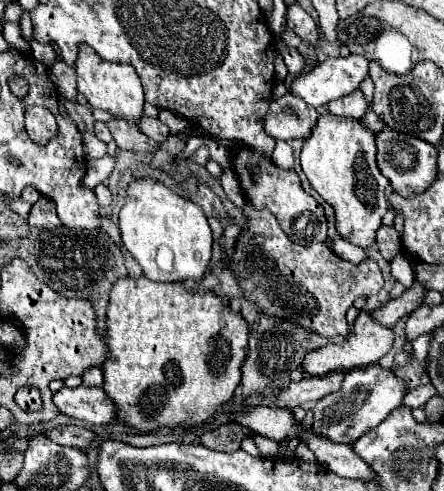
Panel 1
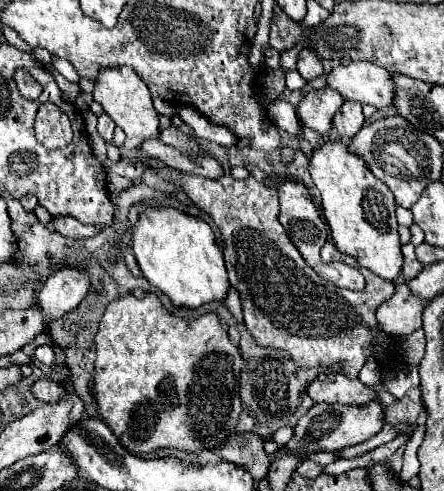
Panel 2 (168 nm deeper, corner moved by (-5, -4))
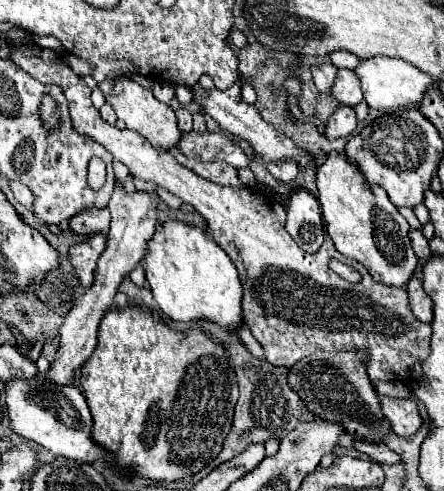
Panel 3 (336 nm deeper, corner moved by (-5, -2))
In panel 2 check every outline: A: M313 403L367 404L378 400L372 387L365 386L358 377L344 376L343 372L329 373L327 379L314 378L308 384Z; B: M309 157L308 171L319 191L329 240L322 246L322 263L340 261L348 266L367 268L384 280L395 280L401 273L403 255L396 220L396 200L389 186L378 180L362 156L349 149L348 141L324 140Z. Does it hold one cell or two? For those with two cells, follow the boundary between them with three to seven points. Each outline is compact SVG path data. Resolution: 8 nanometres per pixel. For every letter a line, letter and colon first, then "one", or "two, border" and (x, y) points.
A: one
B: two, border (330, 239), (339, 250), (350, 255), (357, 265)

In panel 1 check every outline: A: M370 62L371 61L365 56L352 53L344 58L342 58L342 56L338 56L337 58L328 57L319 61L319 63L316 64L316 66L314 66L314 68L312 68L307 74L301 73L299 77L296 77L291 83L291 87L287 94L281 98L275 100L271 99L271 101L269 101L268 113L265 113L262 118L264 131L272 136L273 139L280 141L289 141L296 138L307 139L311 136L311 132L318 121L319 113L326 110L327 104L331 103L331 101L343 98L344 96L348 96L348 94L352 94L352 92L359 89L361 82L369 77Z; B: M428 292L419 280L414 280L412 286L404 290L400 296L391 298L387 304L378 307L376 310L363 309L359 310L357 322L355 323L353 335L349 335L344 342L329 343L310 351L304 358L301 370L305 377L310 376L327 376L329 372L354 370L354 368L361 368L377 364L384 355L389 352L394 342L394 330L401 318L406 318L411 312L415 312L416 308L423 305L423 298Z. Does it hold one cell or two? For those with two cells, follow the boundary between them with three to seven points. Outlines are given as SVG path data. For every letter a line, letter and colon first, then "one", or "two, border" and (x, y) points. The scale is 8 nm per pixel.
A: two, border (288, 91), (304, 101), (320, 111)
B: two, border (372, 311), (371, 313), (376, 319), (392, 328)

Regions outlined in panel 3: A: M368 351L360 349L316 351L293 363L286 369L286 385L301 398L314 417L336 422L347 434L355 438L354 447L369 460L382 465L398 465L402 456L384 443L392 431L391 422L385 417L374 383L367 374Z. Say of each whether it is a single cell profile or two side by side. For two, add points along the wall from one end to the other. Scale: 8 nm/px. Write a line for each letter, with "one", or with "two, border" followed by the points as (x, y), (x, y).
A: two, border (355, 441), (366, 440), (383, 443)

